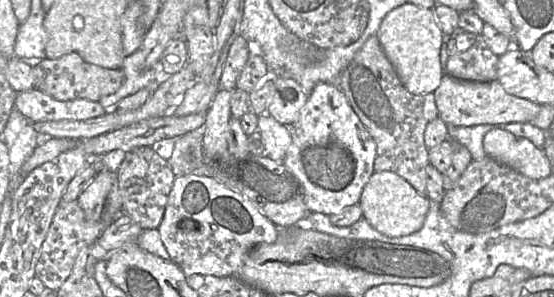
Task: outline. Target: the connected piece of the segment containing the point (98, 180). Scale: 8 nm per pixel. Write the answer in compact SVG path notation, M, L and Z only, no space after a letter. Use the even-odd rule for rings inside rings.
M102 167L78 196L77 202L89 220L98 221L102 218L106 197L116 180L116 171Z

